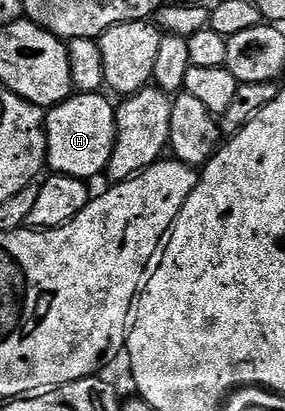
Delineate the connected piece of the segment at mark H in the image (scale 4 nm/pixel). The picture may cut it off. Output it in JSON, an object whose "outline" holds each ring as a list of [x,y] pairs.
{"outline":[[[74,92],[69,98],[65,98],[59,106],[49,107],[44,114],[44,141],[46,153],[45,165],[56,174],[67,174],[73,178],[91,180],[99,174],[105,175],[106,165],[110,163],[110,157],[114,151],[114,138],[118,135],[114,112],[115,103],[105,98],[102,92]]]}

